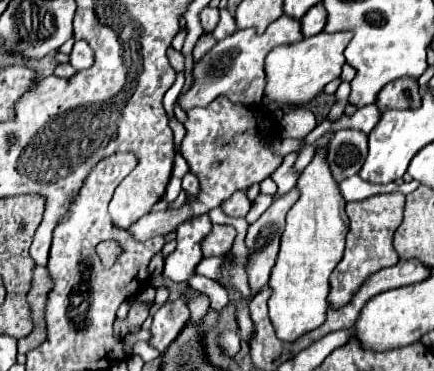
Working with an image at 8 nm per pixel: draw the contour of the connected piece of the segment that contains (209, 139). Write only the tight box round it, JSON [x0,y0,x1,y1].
[129,99,283,241]

